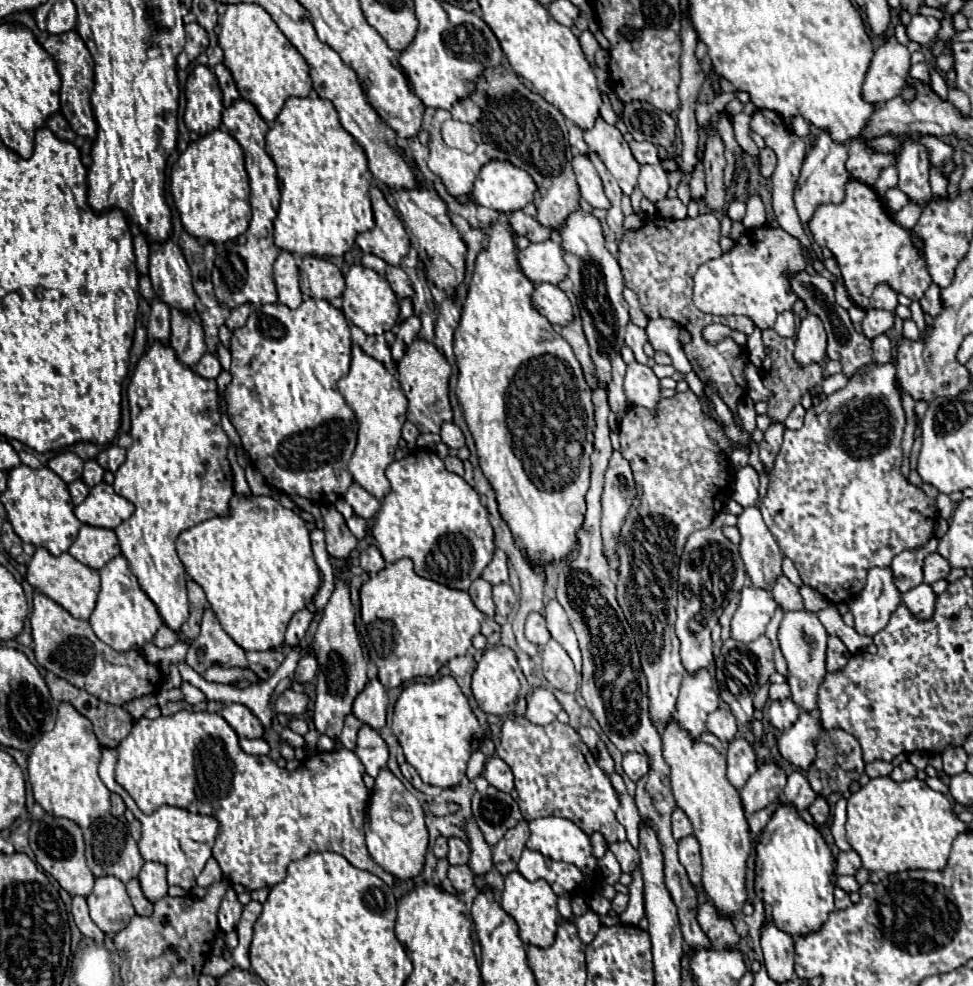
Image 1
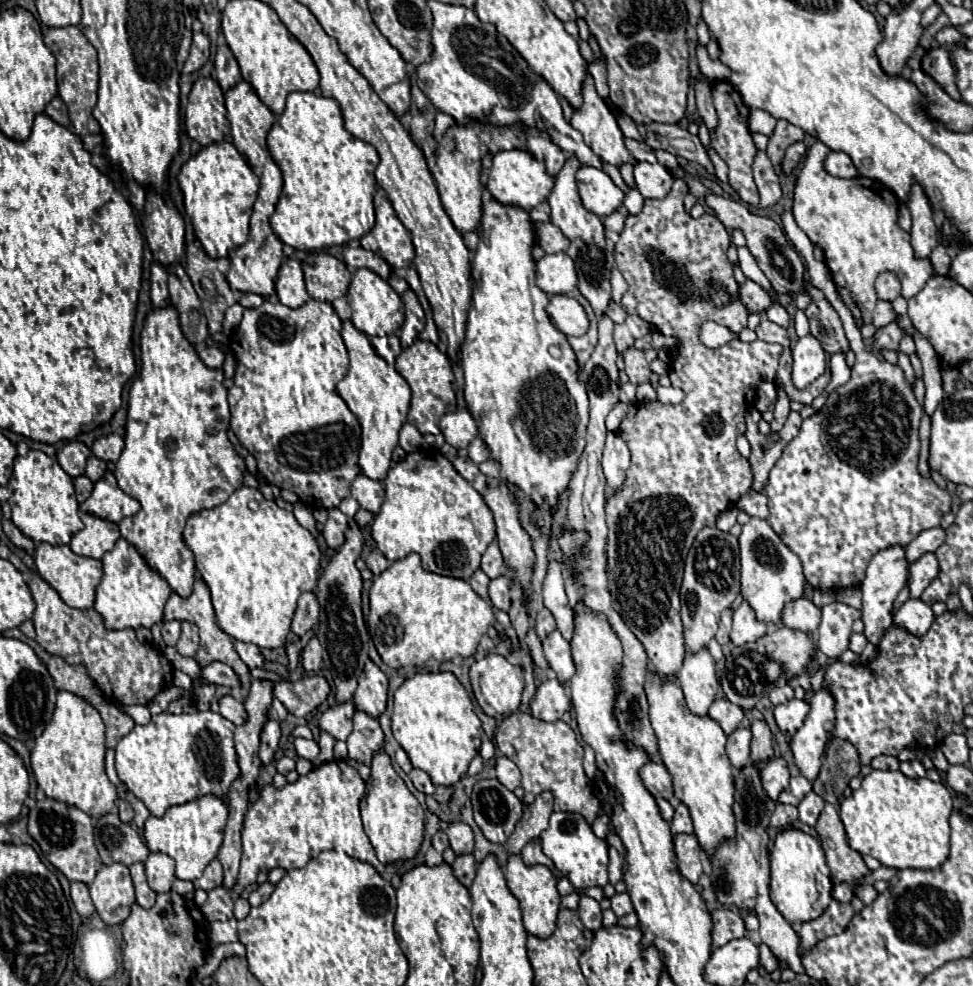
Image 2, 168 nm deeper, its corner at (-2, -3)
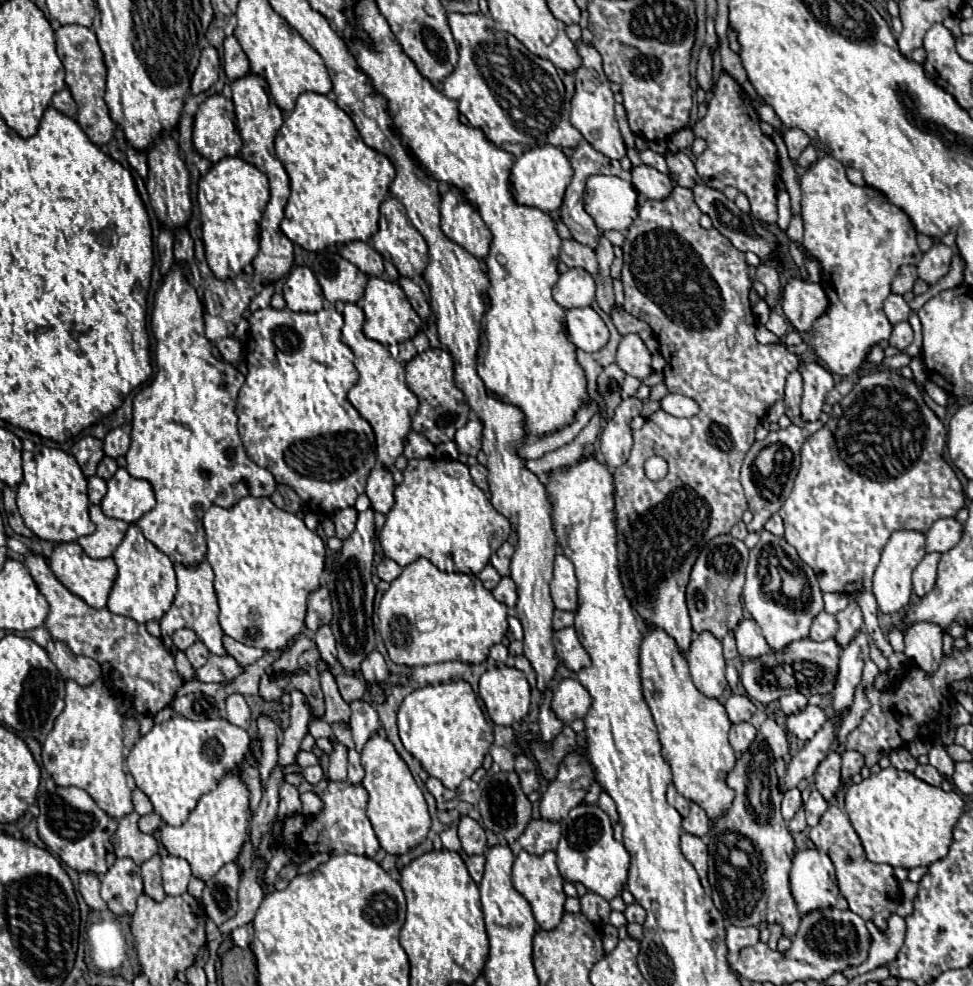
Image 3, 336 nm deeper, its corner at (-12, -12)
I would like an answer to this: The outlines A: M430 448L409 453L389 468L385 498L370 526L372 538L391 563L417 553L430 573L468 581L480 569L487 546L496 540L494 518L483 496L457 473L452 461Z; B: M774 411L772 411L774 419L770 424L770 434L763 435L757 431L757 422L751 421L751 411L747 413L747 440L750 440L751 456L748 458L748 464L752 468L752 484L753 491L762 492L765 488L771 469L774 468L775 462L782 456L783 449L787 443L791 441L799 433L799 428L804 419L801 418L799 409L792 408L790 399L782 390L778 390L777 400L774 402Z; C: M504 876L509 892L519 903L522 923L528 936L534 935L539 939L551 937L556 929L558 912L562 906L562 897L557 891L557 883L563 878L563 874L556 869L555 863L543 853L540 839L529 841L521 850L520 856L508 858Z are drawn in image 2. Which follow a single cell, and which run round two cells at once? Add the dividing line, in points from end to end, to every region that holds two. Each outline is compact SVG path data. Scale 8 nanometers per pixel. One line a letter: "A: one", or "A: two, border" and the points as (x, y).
A: one
B: two, border (791, 407), (782, 427), (777, 432), (770, 434)
C: two, border (520, 856), (528, 865), (543, 864), (557, 880)

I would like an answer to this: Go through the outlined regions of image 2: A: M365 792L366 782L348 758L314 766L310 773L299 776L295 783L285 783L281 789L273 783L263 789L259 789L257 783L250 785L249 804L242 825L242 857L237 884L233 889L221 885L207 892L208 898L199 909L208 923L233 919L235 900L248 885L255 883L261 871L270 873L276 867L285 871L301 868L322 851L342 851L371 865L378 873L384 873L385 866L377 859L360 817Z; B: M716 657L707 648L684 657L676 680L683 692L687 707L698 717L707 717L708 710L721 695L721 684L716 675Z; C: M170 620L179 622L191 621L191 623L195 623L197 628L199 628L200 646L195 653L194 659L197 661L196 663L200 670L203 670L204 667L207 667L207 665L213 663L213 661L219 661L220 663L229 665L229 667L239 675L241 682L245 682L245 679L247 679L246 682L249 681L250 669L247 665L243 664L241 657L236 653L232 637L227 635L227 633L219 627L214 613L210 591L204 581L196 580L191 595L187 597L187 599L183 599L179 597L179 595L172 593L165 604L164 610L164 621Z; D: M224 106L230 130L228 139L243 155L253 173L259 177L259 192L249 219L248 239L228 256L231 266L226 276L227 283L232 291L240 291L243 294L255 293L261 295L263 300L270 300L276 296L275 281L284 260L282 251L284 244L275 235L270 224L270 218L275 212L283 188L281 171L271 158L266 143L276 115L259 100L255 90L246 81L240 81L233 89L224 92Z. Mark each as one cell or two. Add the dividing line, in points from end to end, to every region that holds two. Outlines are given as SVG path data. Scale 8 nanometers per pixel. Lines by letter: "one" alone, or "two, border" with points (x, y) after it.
A: one
B: one
C: one
D: one

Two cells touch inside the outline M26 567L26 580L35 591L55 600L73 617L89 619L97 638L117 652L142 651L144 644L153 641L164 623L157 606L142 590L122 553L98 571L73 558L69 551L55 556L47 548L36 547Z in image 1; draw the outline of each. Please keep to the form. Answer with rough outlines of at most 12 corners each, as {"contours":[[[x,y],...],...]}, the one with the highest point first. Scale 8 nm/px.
{"contours":[[[43,547],[26,567],[35,591],[90,618],[98,570]],[[122,553],[98,572],[88,618],[117,652],[142,651],[164,623]]]}

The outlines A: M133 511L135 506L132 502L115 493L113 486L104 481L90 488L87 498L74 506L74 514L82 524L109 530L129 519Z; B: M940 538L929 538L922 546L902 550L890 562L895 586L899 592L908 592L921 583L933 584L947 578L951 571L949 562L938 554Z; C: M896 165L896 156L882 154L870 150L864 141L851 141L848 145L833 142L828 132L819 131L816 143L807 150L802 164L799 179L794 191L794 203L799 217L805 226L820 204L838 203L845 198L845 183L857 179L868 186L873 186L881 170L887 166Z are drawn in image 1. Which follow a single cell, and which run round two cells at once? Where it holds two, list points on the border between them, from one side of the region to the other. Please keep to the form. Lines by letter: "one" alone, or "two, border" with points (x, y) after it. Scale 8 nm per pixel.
A: one
B: two, border (935, 552), (931, 552), (922, 563), (923, 582)
C: two, border (847, 146), (845, 166), (851, 178)

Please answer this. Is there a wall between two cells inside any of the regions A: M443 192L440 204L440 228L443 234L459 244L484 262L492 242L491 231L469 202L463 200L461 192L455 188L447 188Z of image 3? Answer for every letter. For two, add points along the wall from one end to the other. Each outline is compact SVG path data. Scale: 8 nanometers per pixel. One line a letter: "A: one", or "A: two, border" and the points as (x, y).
A: one

